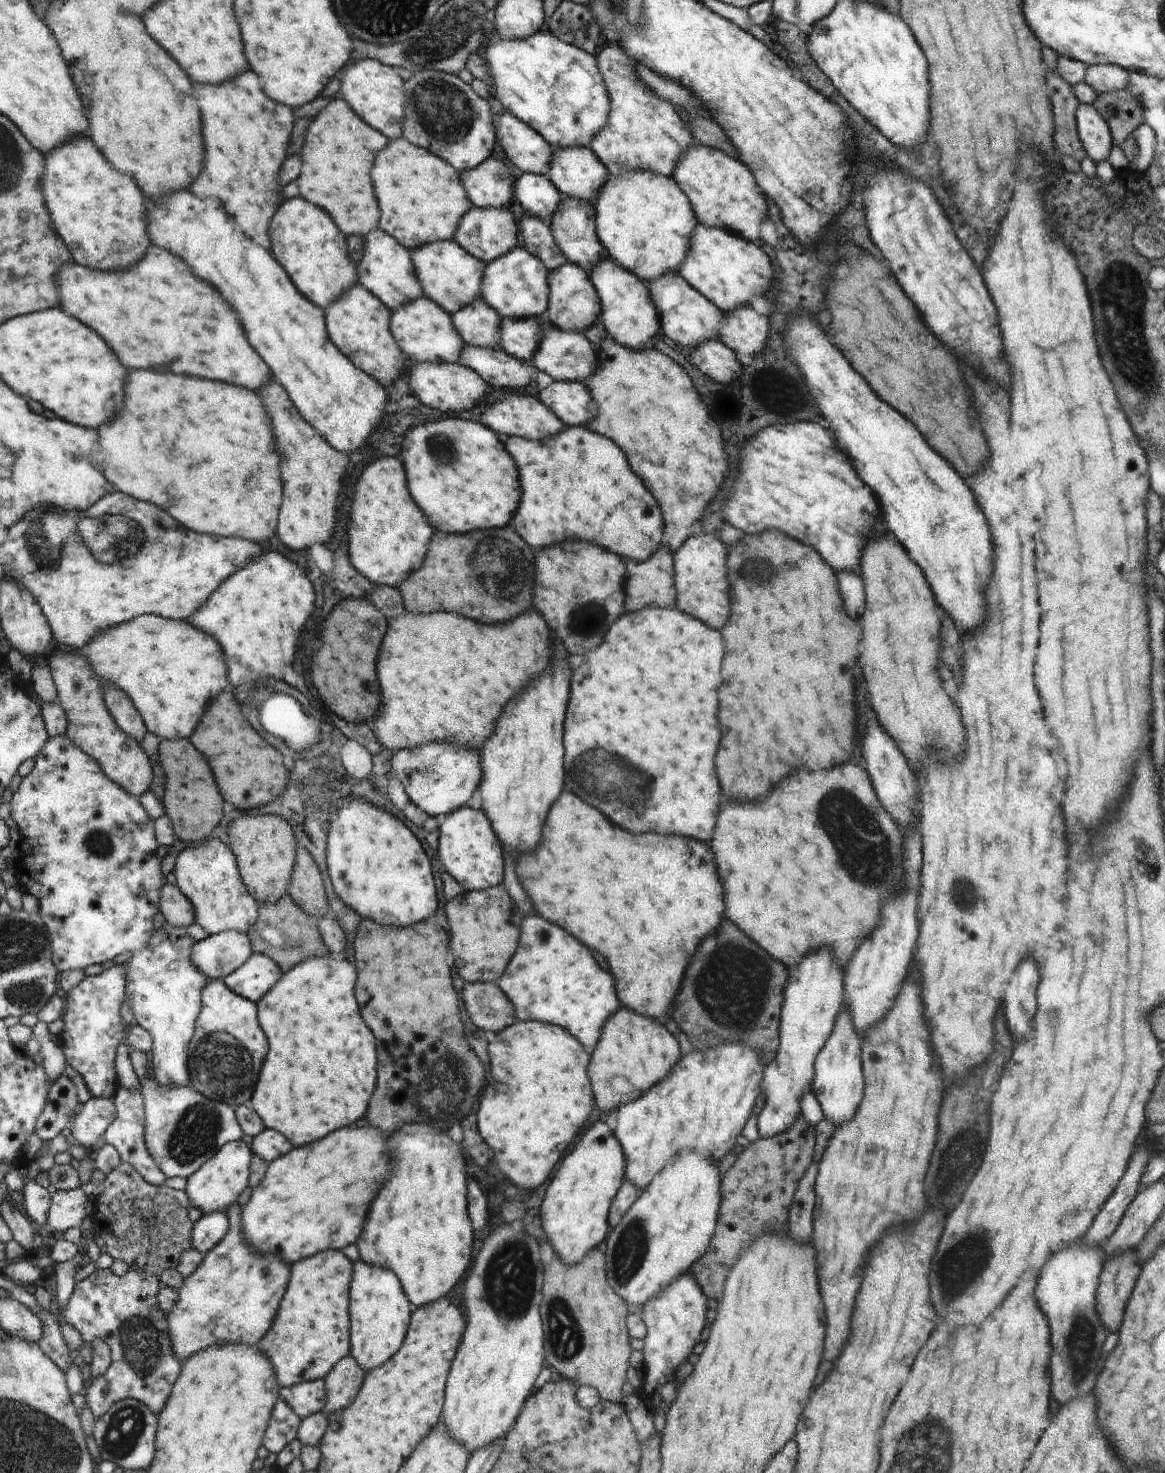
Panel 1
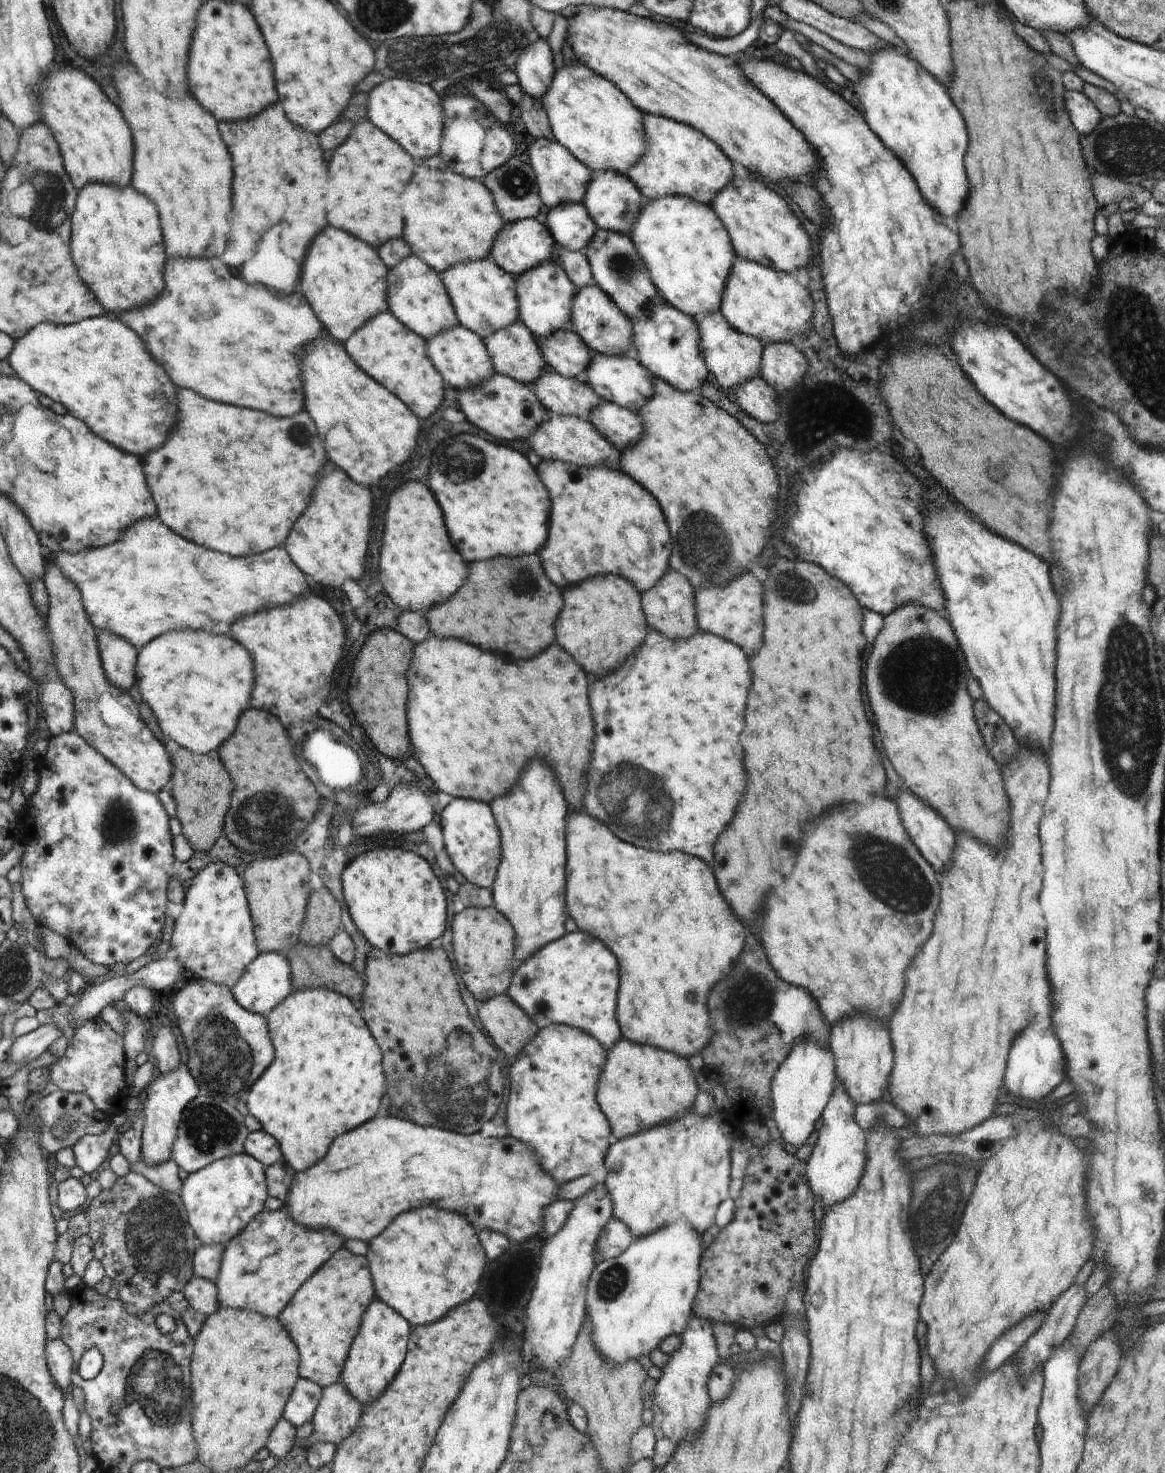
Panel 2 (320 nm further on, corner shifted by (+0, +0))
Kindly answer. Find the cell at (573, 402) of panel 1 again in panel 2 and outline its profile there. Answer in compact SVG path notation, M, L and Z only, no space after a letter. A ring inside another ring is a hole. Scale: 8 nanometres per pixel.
M601 399L600 404L590 412L588 421L616 448L628 448L642 438L644 422L636 413L622 408L616 402Z

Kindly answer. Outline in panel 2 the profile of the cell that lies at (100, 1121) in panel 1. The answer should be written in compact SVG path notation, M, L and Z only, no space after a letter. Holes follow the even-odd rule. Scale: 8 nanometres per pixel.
M108 1128L100 1135L85 1135L74 1147L74 1157L76 1166L80 1167L84 1173L96 1176L97 1170L104 1163L110 1148L116 1139L116 1129Z

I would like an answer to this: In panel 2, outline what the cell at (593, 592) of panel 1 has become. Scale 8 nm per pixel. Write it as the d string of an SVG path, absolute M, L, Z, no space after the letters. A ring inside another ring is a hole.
M596 574L580 588L564 586L563 608L555 623L555 642L593 676L608 676L638 652L646 638L646 620L636 584L614 574Z

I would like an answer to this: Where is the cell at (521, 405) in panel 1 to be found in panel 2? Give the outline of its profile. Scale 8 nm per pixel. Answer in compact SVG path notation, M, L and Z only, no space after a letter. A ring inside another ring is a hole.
M548 409L546 420L536 428L536 432L532 432L532 436L526 438L526 441L534 453L542 459L570 462L576 466L608 466L608 468L621 469L620 449L600 436L590 421L582 420L578 416L557 414Z

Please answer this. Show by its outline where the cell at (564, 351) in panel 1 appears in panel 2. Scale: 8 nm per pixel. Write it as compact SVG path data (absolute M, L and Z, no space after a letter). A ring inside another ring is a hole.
M592 352L592 359L583 375L584 381L603 400L616 402L622 408L628 408L632 413L640 410L648 398L654 394L654 380L651 373L633 355L608 356Z

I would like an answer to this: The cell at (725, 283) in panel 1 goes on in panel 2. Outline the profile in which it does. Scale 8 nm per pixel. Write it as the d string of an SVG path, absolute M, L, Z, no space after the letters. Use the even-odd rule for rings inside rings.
M736 257L728 275L721 310L728 324L738 332L757 338L762 344L790 342L793 336L810 331L815 306L808 288L784 271Z

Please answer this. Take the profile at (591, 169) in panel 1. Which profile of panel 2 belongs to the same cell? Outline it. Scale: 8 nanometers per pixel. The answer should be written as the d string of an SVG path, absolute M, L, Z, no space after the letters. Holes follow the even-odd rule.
M616 171L593 173L583 205L598 228L615 233L628 234L639 220L645 198L640 188L625 174Z

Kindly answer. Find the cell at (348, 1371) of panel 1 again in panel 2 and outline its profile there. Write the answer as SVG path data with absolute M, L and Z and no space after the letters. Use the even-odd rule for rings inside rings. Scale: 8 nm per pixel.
M341 1382L325 1387L318 1411L311 1421L312 1440L315 1443L331 1443L338 1447L356 1432L360 1412L360 1404Z

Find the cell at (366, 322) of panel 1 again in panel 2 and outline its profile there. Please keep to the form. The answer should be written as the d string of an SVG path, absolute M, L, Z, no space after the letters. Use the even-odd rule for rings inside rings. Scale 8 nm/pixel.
M390 311L380 312L368 320L364 327L358 328L347 342L344 349L368 376L381 385L385 385L395 394L420 420L432 416L444 400L444 380L439 370L432 364L427 353L427 341L403 325Z

